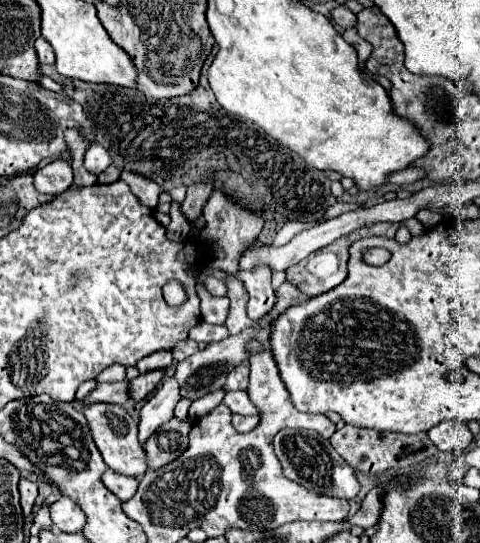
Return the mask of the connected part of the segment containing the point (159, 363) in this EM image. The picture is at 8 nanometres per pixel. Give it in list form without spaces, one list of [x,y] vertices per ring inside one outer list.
[[[156,351],[156,353],[150,353],[146,355],[142,361],[136,363],[138,371],[140,373],[148,373],[148,371],[154,371],[154,369],[164,369],[164,367],[170,367],[174,361],[172,357],[172,351]]]

